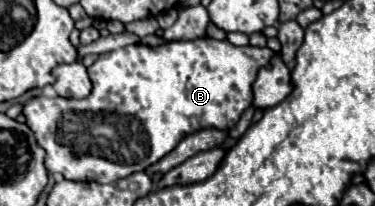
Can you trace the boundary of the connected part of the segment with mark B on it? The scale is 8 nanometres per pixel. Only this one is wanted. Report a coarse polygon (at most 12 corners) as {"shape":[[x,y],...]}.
{"shape":[[198,38],[98,56],[36,96],[46,170],[100,184],[230,130],[270,48]]}

